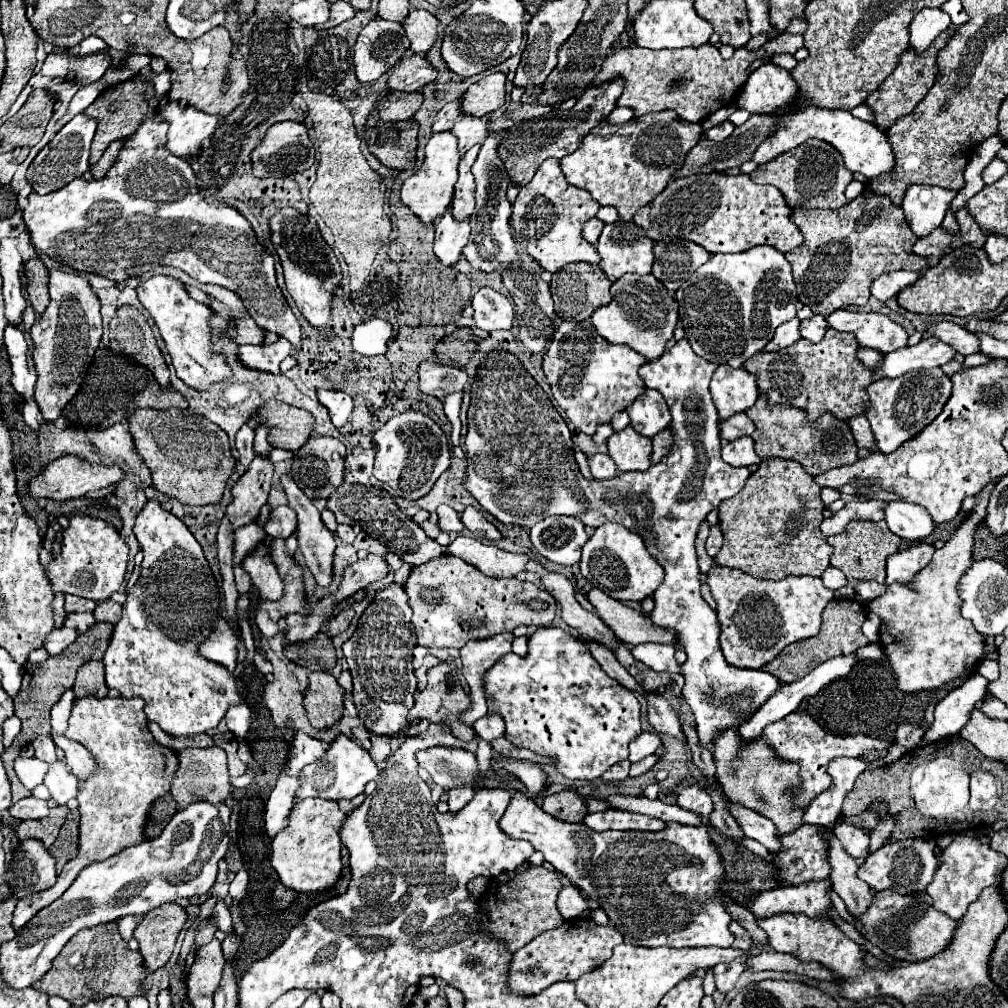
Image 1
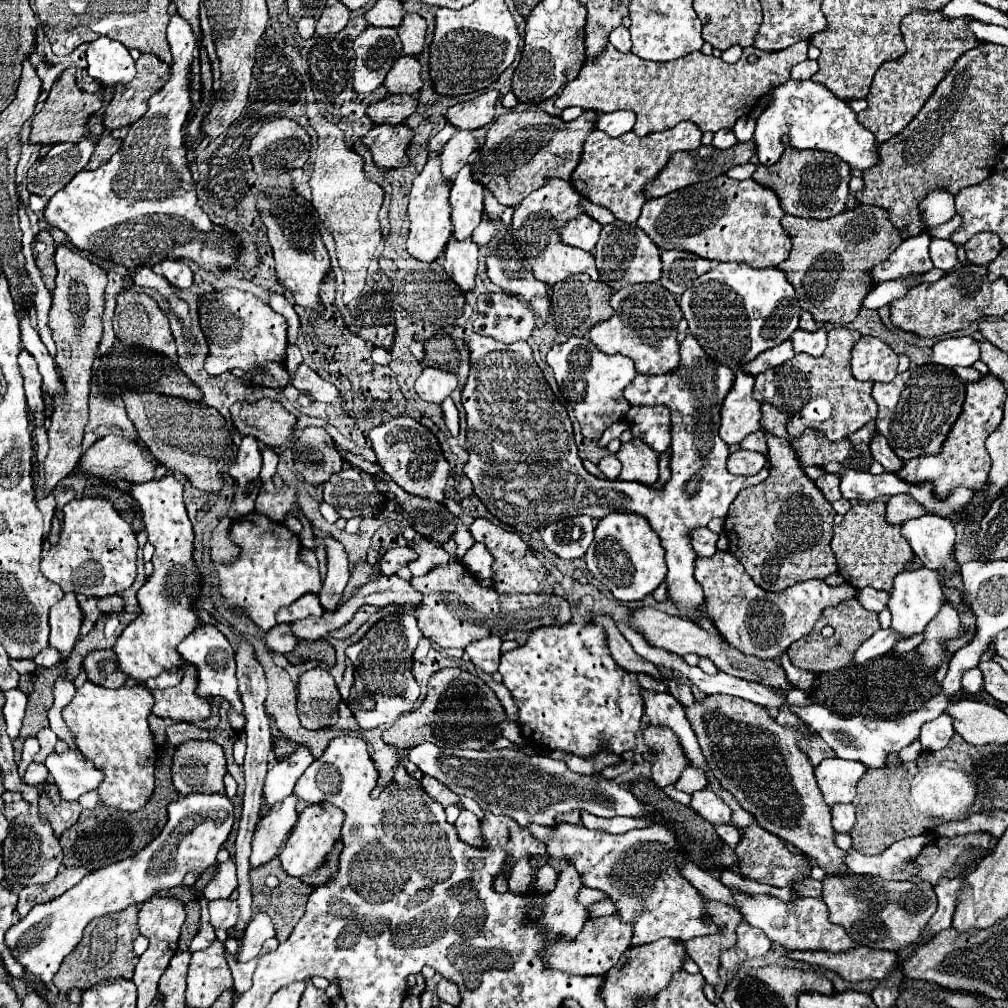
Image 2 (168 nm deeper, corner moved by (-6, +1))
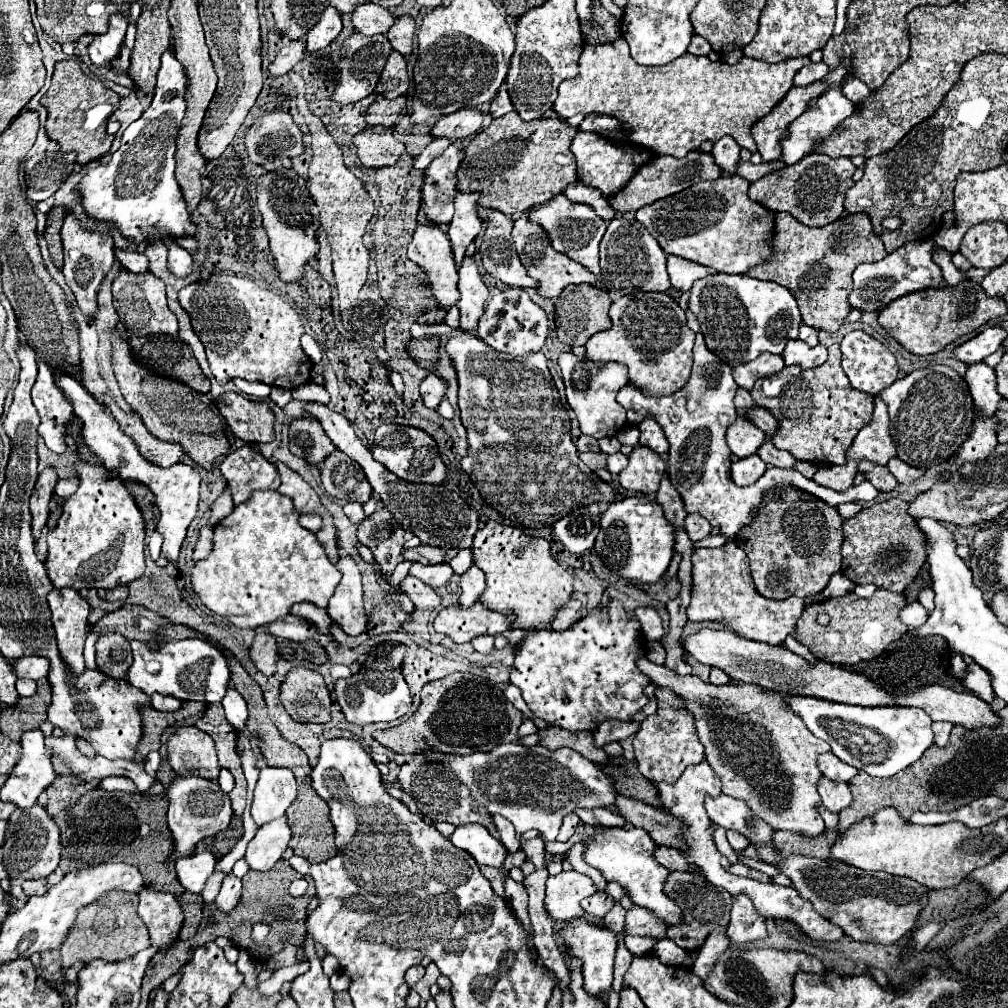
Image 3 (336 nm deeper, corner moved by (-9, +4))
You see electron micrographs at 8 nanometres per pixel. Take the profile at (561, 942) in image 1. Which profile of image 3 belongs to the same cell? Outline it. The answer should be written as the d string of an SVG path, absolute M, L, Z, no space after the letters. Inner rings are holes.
M632 907L626 911L626 925L622 937L636 935L636 933L662 937L666 933L666 927L664 923L656 923L656 919L652 919L652 915L648 915L648 911L644 911L642 907Z

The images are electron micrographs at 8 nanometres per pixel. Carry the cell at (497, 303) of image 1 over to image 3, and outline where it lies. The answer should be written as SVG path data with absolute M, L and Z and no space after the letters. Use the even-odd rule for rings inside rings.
M506 289L494 295L486 309L484 315L478 319L478 337L484 339L492 349L508 353L510 357L524 357L528 351L540 351L546 333L548 333L548 317L544 309L540 309L524 289Z

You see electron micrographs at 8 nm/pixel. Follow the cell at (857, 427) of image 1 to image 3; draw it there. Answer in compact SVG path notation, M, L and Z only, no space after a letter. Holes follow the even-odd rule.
M892 457L886 467L888 467L888 471L898 479L898 483L912 483L914 479L922 477L922 469L910 467L910 465L906 465L902 459L898 459L898 457Z

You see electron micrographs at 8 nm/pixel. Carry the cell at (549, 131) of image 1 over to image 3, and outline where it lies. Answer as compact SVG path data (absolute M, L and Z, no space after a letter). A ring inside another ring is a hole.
M510 111L480 131L460 163L458 189L480 191L480 205L494 207L506 215L528 211L534 205L548 203L576 181L576 161L570 143L580 129L570 127L564 119L540 117L524 121L516 111Z

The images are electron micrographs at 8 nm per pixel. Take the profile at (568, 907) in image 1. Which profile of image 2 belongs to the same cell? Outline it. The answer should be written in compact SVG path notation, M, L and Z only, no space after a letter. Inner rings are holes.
M581 888L581 892L579 892L579 902L585 908L589 908L591 904L595 904L595 902L599 902L603 898L605 898L605 894L601 894L601 890L595 890L595 888Z

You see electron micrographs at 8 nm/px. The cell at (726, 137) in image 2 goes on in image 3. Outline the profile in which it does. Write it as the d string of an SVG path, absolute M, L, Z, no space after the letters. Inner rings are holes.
M724 135L720 141L714 143L712 155L714 161L726 171L726 173L734 173L736 165L738 165L738 153L740 153L740 145L736 143L734 137Z

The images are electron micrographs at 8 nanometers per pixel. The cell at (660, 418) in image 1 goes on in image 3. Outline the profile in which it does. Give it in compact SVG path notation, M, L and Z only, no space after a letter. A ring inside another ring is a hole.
M646 415L640 421L638 429L640 429L640 445L650 447L656 453L668 453L670 445L666 441L666 435L664 435L662 427L658 425L658 421L652 415Z

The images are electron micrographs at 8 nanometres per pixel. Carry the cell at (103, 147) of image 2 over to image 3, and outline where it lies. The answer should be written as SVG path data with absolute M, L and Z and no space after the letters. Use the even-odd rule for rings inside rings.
M74 59L60 61L56 63L52 85L42 97L42 105L48 109L46 133L62 151L76 151L80 165L96 161L112 147L114 135L106 133L106 121L118 109L118 101L118 93L104 87L100 81L86 77Z

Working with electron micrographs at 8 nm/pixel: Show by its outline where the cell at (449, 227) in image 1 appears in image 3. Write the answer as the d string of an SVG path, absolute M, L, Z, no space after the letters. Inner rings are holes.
M464 257L458 269L458 291L460 291L460 327L464 331L476 333L476 319L484 313L484 305L488 299L488 289L478 273L478 265L474 257Z

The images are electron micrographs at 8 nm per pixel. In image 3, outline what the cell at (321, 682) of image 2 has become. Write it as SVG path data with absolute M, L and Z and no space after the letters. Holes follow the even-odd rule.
M294 667L280 689L280 701L288 715L300 723L328 723L330 721L330 691L324 677L306 667Z

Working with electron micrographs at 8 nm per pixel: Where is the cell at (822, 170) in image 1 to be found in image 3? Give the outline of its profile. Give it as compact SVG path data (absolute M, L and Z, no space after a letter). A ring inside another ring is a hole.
M812 153L800 159L792 167L772 171L750 185L748 197L752 201L770 207L772 211L786 211L808 227L824 227L836 221L844 211L844 195L854 185L852 175L856 167L848 157L830 157L824 153Z

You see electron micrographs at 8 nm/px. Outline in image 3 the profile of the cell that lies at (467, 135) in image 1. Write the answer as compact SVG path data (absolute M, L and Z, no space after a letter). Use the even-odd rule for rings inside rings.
M452 143L442 155L438 155L430 167L426 169L424 173L424 185L422 185L422 211L424 211L424 217L428 221L434 221L434 223L440 223L440 225L448 225L452 221L452 215L454 215L454 207L452 207L452 201L454 201L454 193L456 193L456 173L460 169L460 163L464 159L464 151Z

